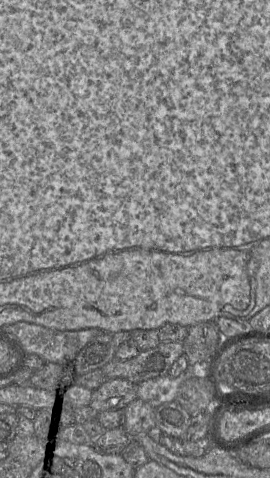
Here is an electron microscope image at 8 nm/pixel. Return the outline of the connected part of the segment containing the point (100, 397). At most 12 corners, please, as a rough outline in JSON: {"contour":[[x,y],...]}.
{"contour":[[106,380],[93,391],[97,413],[124,409],[137,399],[137,384]]}

